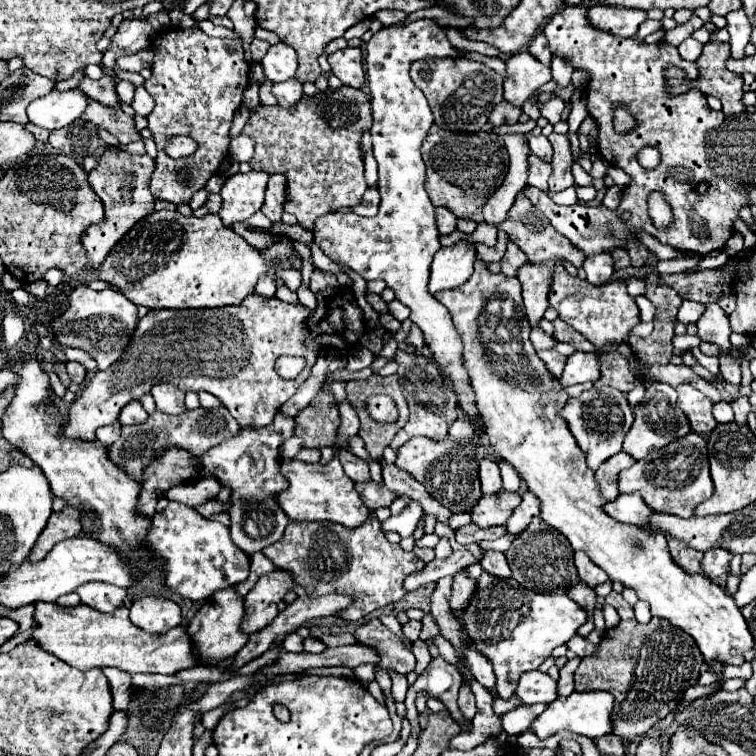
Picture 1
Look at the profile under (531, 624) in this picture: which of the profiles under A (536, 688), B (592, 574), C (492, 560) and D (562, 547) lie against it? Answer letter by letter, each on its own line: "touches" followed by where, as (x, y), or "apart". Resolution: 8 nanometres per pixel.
A: touches (521, 675)
B: apart
C: touches (495, 576)
D: touches (533, 590)

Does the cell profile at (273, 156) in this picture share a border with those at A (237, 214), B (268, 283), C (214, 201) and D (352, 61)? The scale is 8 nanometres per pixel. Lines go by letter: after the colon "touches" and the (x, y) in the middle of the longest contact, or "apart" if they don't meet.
A: touches (263, 170)
B: apart
C: apart
D: touches (351, 86)

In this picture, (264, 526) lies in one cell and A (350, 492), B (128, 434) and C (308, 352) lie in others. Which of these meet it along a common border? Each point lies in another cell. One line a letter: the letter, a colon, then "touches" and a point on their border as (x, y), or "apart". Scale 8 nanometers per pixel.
A: touches (283, 491)
B: touches (187, 449)
C: touches (262, 425)

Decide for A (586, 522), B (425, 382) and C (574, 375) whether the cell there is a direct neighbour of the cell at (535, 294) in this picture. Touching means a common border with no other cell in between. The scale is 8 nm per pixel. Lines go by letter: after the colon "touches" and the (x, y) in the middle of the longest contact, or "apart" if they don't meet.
A: touches (522, 301)
B: apart
C: apart

